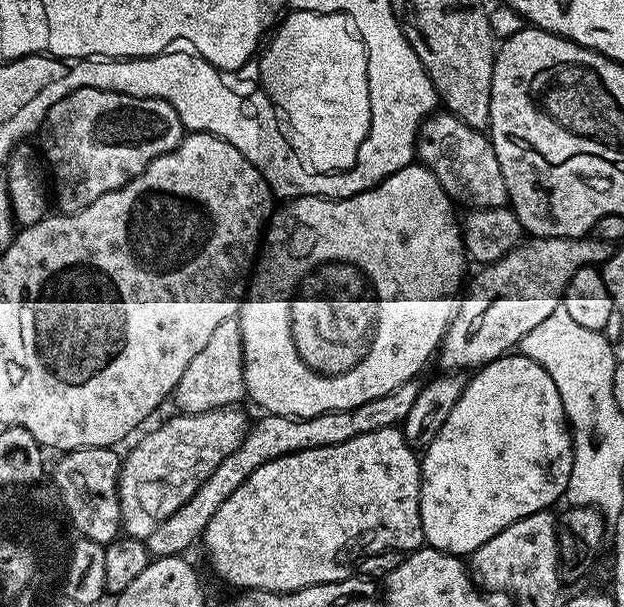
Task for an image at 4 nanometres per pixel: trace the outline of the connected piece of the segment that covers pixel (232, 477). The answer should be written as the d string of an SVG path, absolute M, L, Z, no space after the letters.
M412 380L406 382L401 388L389 392L385 396L377 396L377 400L369 400L365 404L357 404L357 408L348 410L334 410L325 412L321 416L312 418L294 418L293 416L281 416L280 414L264 413L263 418L259 418L250 423L247 428L247 434L243 437L243 442L232 454L225 456L217 468L193 492L193 496L173 516L161 520L157 528L146 538L147 550L152 559L156 558L177 558L186 555L187 549L191 545L198 543L203 537L205 528L209 520L213 520L213 515L217 513L217 508L261 468L261 464L269 464L269 460L277 460L281 456L289 456L293 452L301 452L309 448L325 448L326 446L336 446L345 444L345 440L353 440L353 436L365 436L365 432L377 432L381 428L390 426L402 427L405 416L409 416L413 408L413 402L417 400L421 386L418 381Z

